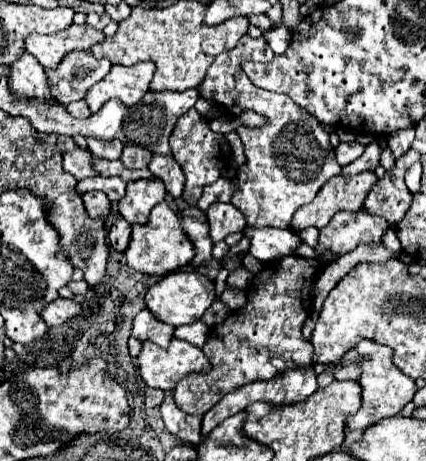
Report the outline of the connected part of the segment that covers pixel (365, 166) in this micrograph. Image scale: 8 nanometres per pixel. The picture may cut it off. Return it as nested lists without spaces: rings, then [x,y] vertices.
[[[368,144],[364,154],[358,160],[354,160],[352,164],[342,168],[342,176],[356,176],[360,172],[376,170],[378,164],[380,164],[380,146],[378,144]]]

